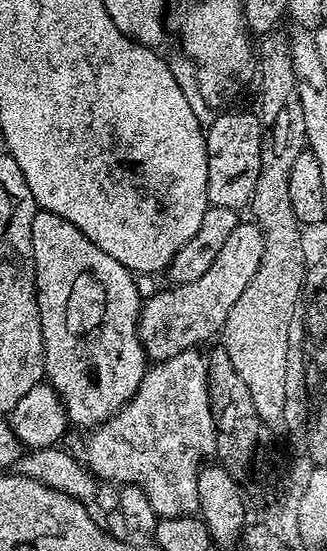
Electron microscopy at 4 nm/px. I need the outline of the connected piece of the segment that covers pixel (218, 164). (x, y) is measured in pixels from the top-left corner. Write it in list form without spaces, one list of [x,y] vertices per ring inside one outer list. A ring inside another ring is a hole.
[[[229,111],[221,115],[205,131],[207,145],[207,197],[214,207],[226,207],[232,211],[248,208],[253,201],[255,181],[259,181],[259,157],[261,156],[261,121],[249,111]]]

